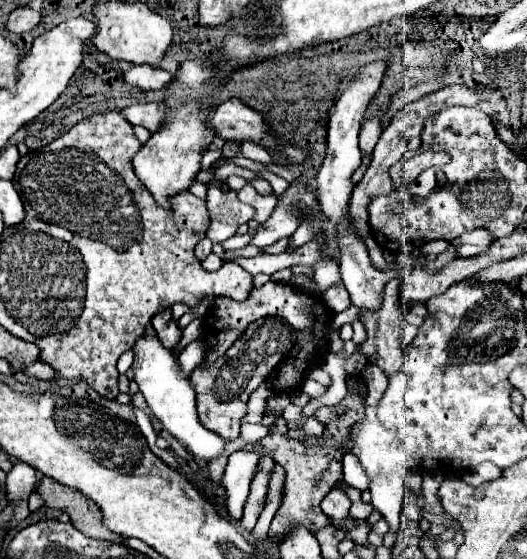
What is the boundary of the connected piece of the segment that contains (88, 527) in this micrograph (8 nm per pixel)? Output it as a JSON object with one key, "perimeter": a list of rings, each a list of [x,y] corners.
{"perimeter":[[[40,476],[40,484],[38,484],[36,492],[40,494],[44,506],[58,508],[58,510],[66,512],[70,516],[70,522],[78,530],[82,530],[86,536],[98,538],[98,540],[120,542],[120,538],[114,536],[114,532],[110,532],[104,526],[98,506],[94,502],[90,502],[86,496],[82,496],[78,490],[68,488],[52,478]]]}

